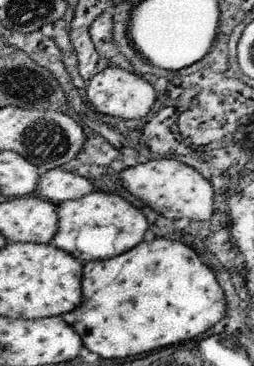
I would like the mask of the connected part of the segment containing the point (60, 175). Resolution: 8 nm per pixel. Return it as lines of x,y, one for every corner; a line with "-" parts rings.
59,167
42,173
35,195
60,205
66,200
78,200
90,194
92,190
94,186
90,184
88,178
67,172

